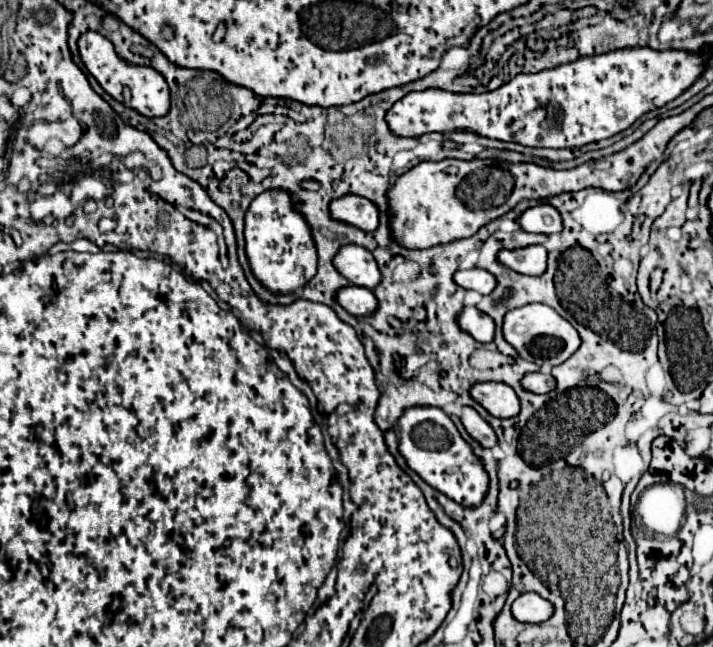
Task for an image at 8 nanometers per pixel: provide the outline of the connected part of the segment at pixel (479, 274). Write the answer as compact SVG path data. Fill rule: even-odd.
M470 268L470 270L458 270L454 276L456 284L460 284L466 290L476 290L480 294L490 294L496 288L494 274L482 270L482 268Z

